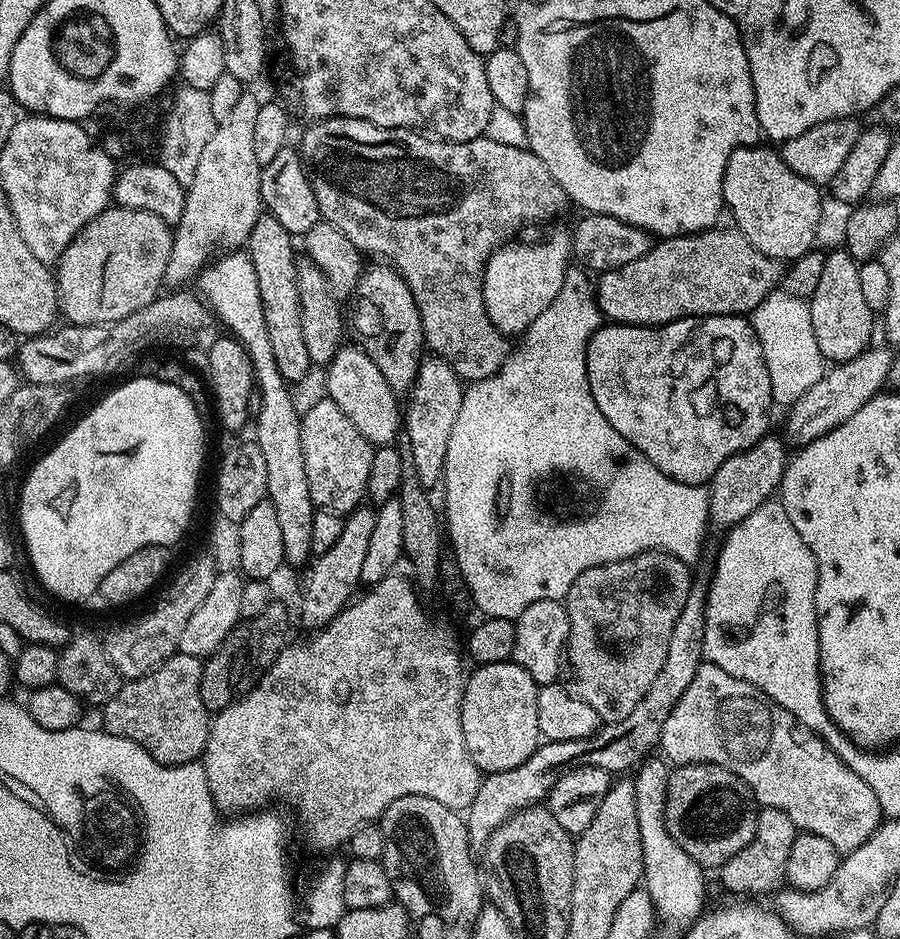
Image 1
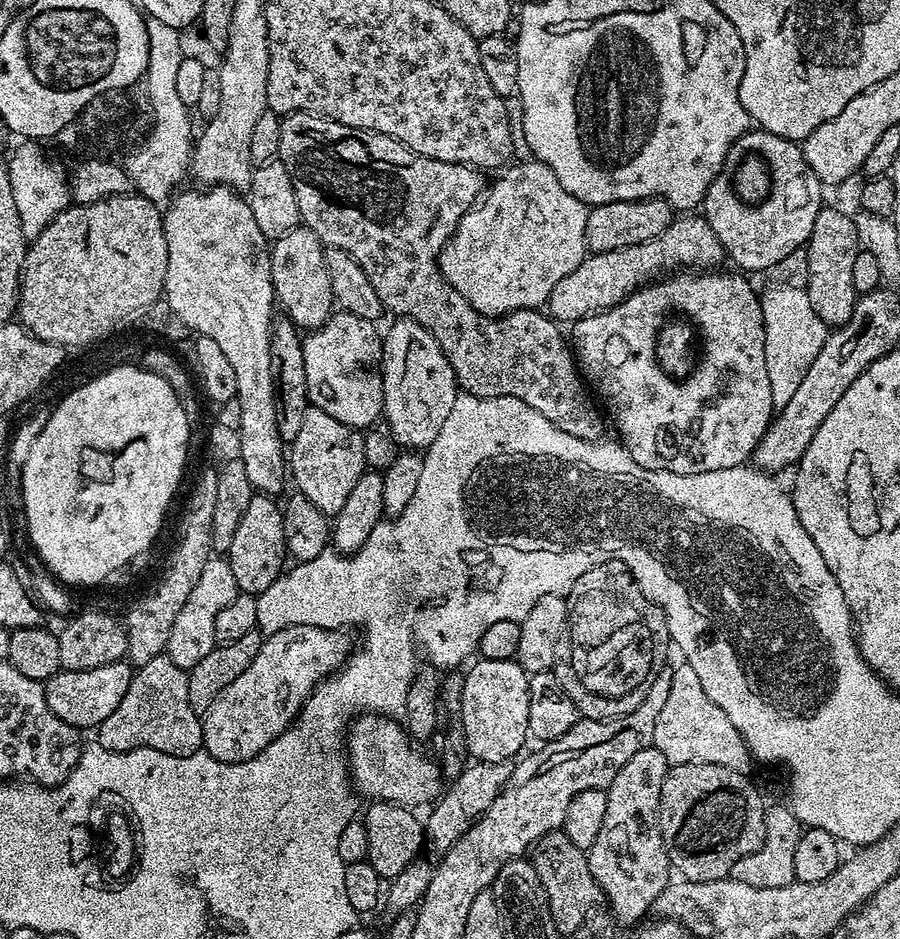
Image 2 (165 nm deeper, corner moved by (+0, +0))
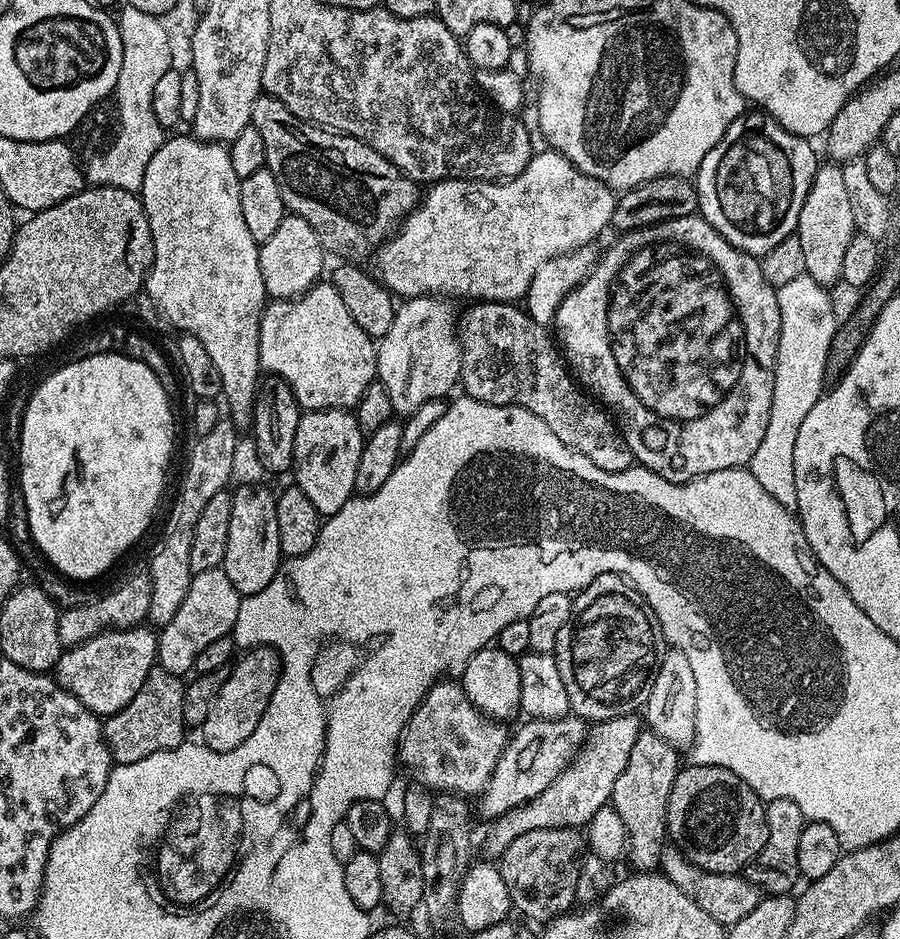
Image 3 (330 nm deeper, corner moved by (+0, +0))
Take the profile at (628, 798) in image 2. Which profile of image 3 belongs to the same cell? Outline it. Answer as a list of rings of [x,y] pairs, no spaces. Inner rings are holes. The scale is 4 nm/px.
[[[641,731],[634,742],[634,750],[630,750],[630,762],[626,762],[626,770],[622,770],[622,774],[618,774],[618,782],[614,782],[610,803],[618,810],[622,822],[626,822],[628,852],[637,873],[659,869],[660,855],[666,847],[670,790],[682,767],[682,761],[676,756],[679,756],[677,749],[658,738],[656,732]]]

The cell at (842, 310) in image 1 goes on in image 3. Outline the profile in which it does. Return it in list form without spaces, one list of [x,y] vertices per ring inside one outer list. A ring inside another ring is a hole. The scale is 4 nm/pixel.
[[[836,162],[821,163],[816,169],[806,202],[802,202],[802,214],[798,214],[798,226],[794,235],[802,242],[802,255],[806,261],[805,273],[814,282],[825,286],[837,283],[842,274],[842,261],[846,246],[857,235],[854,214],[850,210],[850,198],[846,198],[846,181],[842,179],[842,167]]]

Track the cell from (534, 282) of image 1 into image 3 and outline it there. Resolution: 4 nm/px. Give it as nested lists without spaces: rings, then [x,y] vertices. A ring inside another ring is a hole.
[[[537,151],[526,170],[513,180],[435,181],[429,187],[432,189],[423,193],[416,211],[375,253],[380,283],[400,298],[473,296],[471,299],[476,302],[516,302],[528,293],[534,270],[542,262],[593,243],[595,236],[611,225],[617,197],[613,189],[582,174],[560,152],[547,151]]]

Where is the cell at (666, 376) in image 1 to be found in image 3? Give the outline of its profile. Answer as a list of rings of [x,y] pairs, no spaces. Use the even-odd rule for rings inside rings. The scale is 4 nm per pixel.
[[[699,214],[683,216],[677,220],[663,220],[645,228],[619,233],[615,238],[617,240],[608,249],[605,247],[601,251],[588,277],[577,288],[570,290],[566,298],[562,298],[556,310],[554,336],[559,347],[565,353],[569,352],[566,364],[571,375],[585,393],[595,397],[618,421],[618,427],[624,433],[624,440],[630,446],[635,463],[650,469],[654,474],[675,484],[684,484],[687,480],[714,474],[714,470],[747,466],[758,451],[762,438],[766,438],[766,426],[770,423],[770,406],[774,402],[774,374],[781,326],[777,289],[772,288],[770,282],[766,282],[766,278],[762,278],[760,261],[757,257],[738,250],[730,242],[726,242],[726,238],[722,238],[722,234],[718,234],[714,226],[710,226],[710,222],[706,222],[706,218]],[[663,240],[673,240],[676,245],[667,248],[666,245],[660,244]],[[699,424],[700,430],[696,436],[685,436],[684,432],[698,427]]]

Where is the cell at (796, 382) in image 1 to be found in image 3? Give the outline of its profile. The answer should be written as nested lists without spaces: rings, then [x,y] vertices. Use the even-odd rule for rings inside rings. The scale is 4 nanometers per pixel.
[[[807,274],[786,282],[778,289],[778,310],[781,314],[778,358],[774,374],[774,402],[770,406],[770,423],[766,426],[766,438],[758,445],[758,451],[747,469],[758,480],[758,486],[786,508],[795,509],[794,490],[794,438],[802,426],[806,414],[826,391],[824,376],[828,369],[828,354],[838,327],[836,312],[832,309],[829,289],[814,282]]]

